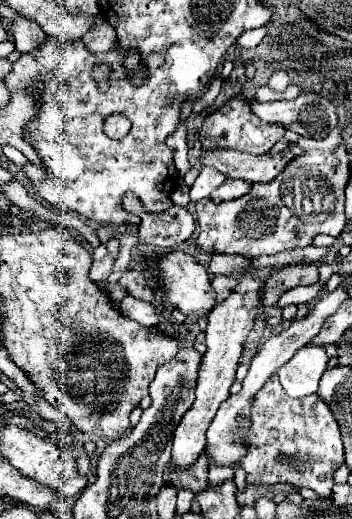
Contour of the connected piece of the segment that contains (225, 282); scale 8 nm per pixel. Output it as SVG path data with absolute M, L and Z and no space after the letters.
M219 275L219 277L215 277L215 279L211 281L211 285L213 285L215 293L217 293L215 305L217 305L219 301L225 301L225 297L229 295L229 291L233 291L233 285L235 285L235 283L237 283L237 281L235 281L233 277L223 277L223 275Z

